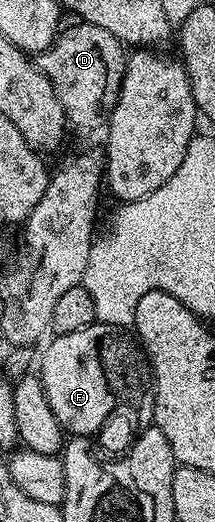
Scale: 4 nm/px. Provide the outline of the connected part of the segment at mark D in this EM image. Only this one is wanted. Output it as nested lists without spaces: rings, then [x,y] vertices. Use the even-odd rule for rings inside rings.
[[[79,21],[77,25],[71,30],[63,29],[55,37],[51,46],[37,55],[36,65],[42,69],[44,76],[48,76],[48,80],[64,108],[67,123],[73,129],[75,126],[78,130],[100,129],[99,131],[101,131],[109,123],[110,114],[118,103],[128,54],[124,49],[124,43],[116,36],[112,36],[112,32],[104,32],[104,28],[93,26],[91,22]]]

